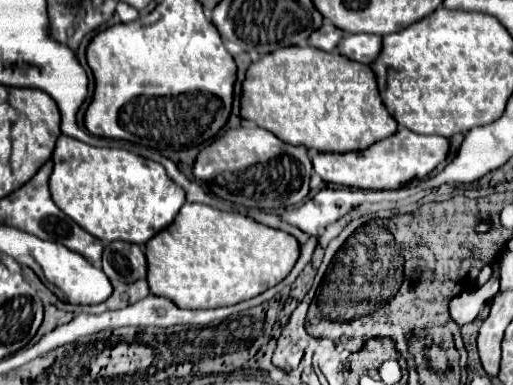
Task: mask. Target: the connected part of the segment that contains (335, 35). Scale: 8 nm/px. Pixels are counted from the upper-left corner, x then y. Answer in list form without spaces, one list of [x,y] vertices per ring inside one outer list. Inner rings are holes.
[[[324,21],[324,25],[312,33],[310,37],[310,45],[316,45],[318,49],[328,49],[328,51],[336,51],[340,39],[344,37],[344,33],[340,29],[336,29],[336,25],[332,25],[332,21]]]

